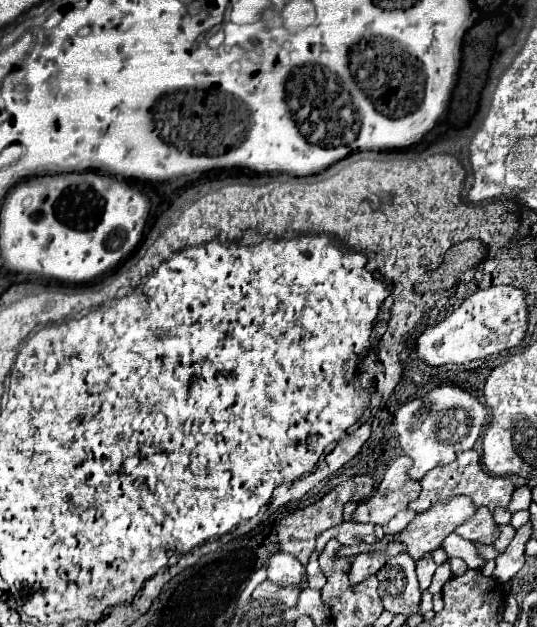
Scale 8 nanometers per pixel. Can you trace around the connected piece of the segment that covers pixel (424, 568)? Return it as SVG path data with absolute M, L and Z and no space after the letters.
M431 552L425 554L421 560L417 560L417 578L419 578L419 584L421 584L421 590L427 590L429 584L431 584L431 578L435 574L435 562L433 562L433 556Z

